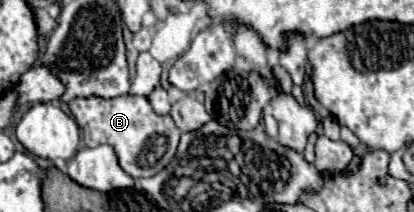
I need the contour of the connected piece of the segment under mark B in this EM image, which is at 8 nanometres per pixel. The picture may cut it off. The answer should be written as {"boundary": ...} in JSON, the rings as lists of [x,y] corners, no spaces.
{"boundary":[[[76,97],[74,101],[68,101],[68,107],[78,127],[82,129],[82,139],[86,147],[96,147],[102,143],[112,145],[120,167],[134,179],[160,173],[176,153],[180,129],[174,125],[170,115],[158,115],[146,97]]]}

